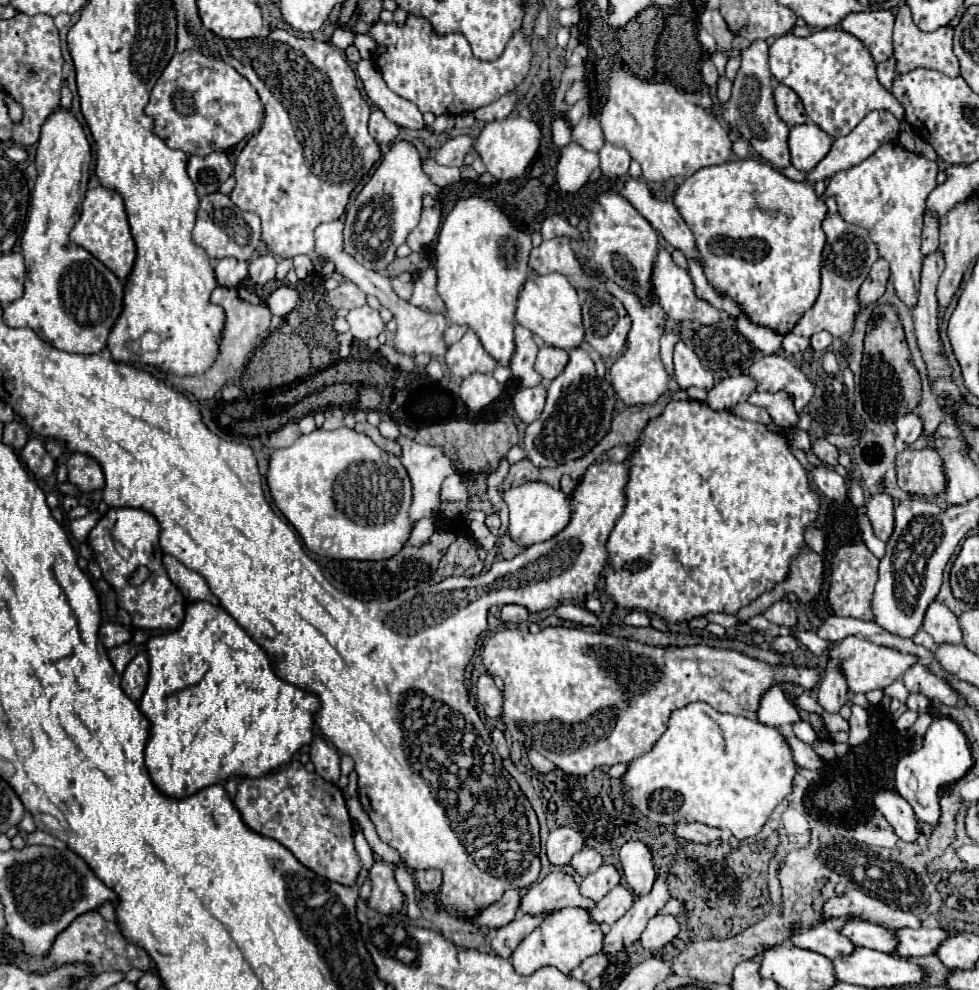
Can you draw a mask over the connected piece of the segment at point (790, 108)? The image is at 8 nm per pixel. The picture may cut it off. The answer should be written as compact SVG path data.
M777 85L773 95L775 95L777 113L789 127L807 123L807 113L801 105L801 99L797 97L797 93L793 89L789 89L787 85Z

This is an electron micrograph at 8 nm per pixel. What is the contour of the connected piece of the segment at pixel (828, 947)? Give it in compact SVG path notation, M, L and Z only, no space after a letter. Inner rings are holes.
M817 923L811 927L797 927L789 935L789 939L795 947L815 951L815 953L825 955L829 959L835 959L839 955L847 955L855 949L855 945L847 937L843 937L837 929L833 929L825 923Z

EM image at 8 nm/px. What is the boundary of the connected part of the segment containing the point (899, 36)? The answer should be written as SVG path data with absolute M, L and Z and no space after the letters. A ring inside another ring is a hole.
M907 5L899 7L899 11L895 15L895 29L893 29L897 73L907 73L917 67L927 67L927 69L937 69L949 77L957 77L959 75L959 61L951 49L951 39L953 39L951 27L939 27L933 33L923 33L911 21L911 11L907 11Z

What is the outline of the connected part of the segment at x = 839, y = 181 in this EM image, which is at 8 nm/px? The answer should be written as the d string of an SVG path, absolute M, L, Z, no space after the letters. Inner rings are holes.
M887 143L867 161L835 173L823 193L823 199L829 195L837 199L839 213L847 223L865 227L869 231L879 255L891 263L897 297L911 309L917 305L919 297L923 211L929 193L937 187L937 173L937 163L911 153L897 143Z

